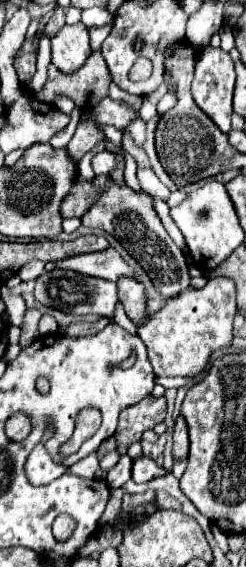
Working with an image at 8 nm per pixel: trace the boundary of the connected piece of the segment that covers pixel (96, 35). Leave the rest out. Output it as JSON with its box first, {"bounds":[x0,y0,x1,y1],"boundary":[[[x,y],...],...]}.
{"bounds":[89,22,113,52],"boundary":[[[113,22],[103,28],[91,28],[89,31],[90,46],[93,52],[101,50],[102,43],[111,32]]]}

